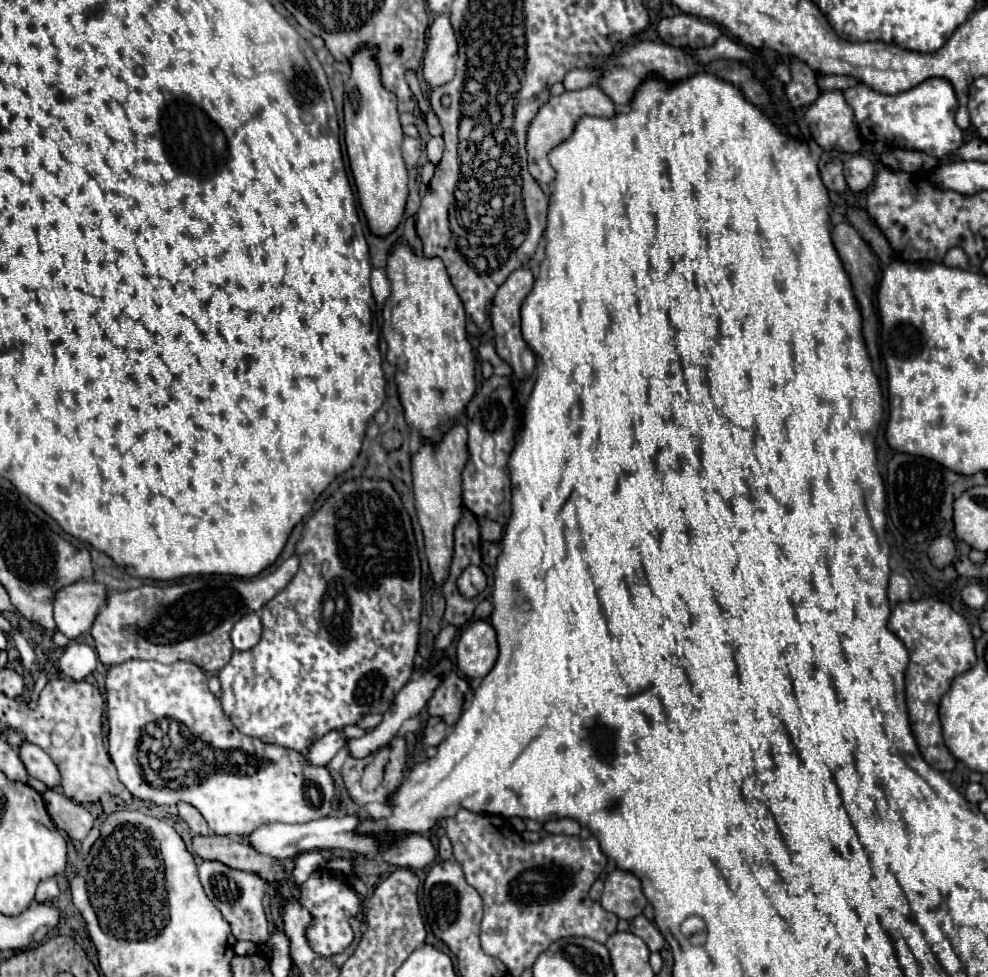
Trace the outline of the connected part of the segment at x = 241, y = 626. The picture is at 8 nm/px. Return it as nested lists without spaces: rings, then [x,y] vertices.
[[[249,613],[241,621],[235,623],[231,631],[231,641],[237,651],[251,649],[261,639],[261,617],[259,613]]]

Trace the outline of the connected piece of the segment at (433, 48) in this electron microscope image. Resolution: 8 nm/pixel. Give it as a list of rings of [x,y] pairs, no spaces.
[[[435,17],[433,25],[429,27],[429,43],[423,57],[423,79],[429,91],[453,79],[455,63],[457,63],[457,41],[449,17]]]

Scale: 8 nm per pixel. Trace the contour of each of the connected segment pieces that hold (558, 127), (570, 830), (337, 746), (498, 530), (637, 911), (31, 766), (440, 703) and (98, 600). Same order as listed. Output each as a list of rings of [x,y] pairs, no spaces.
[[[589,85],[579,91],[565,91],[559,97],[551,97],[543,107],[539,107],[537,115],[531,119],[527,129],[527,155],[529,155],[529,173],[539,185],[549,185],[555,179],[555,171],[551,169],[547,161],[547,153],[559,145],[559,141],[565,141],[571,135],[571,129],[575,129],[575,121],[583,115],[595,115],[595,117],[613,117],[615,107],[611,99],[597,87]]]
[[[561,819],[546,822],[544,824],[544,829],[553,834],[564,833],[565,835],[574,836],[579,835],[581,826],[577,825],[574,820]]]
[[[331,731],[323,739],[315,741],[315,745],[309,747],[307,759],[313,765],[327,765],[345,745],[347,745],[347,737],[343,735],[343,731]]]
[[[477,521],[481,539],[485,541],[497,541],[503,535],[503,527],[497,521]]]
[[[615,869],[605,879],[605,889],[601,893],[601,905],[609,913],[621,919],[633,919],[643,913],[647,899],[641,893],[641,883],[633,873]]]
[[[25,741],[19,747],[19,751],[21,751],[21,761],[25,763],[25,769],[31,777],[43,781],[49,789],[59,787],[61,775],[59,775],[55,763],[51,761],[51,757],[47,757],[47,753],[43,753],[43,749]]]
[[[453,671],[447,679],[443,679],[435,695],[431,697],[429,715],[443,717],[447,725],[453,725],[461,715],[461,705],[465,701],[467,691],[469,691],[467,681],[457,671]]]
[[[91,579],[79,581],[61,589],[55,595],[55,623],[57,629],[75,639],[87,633],[99,613],[99,609],[107,601],[107,587],[103,583],[95,583]]]

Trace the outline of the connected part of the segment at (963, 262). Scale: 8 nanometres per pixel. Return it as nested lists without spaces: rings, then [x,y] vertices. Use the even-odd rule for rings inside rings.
[[[949,249],[947,251],[947,257],[943,259],[943,263],[947,267],[959,267],[959,269],[967,269],[969,261],[967,261],[967,255],[963,249]]]

